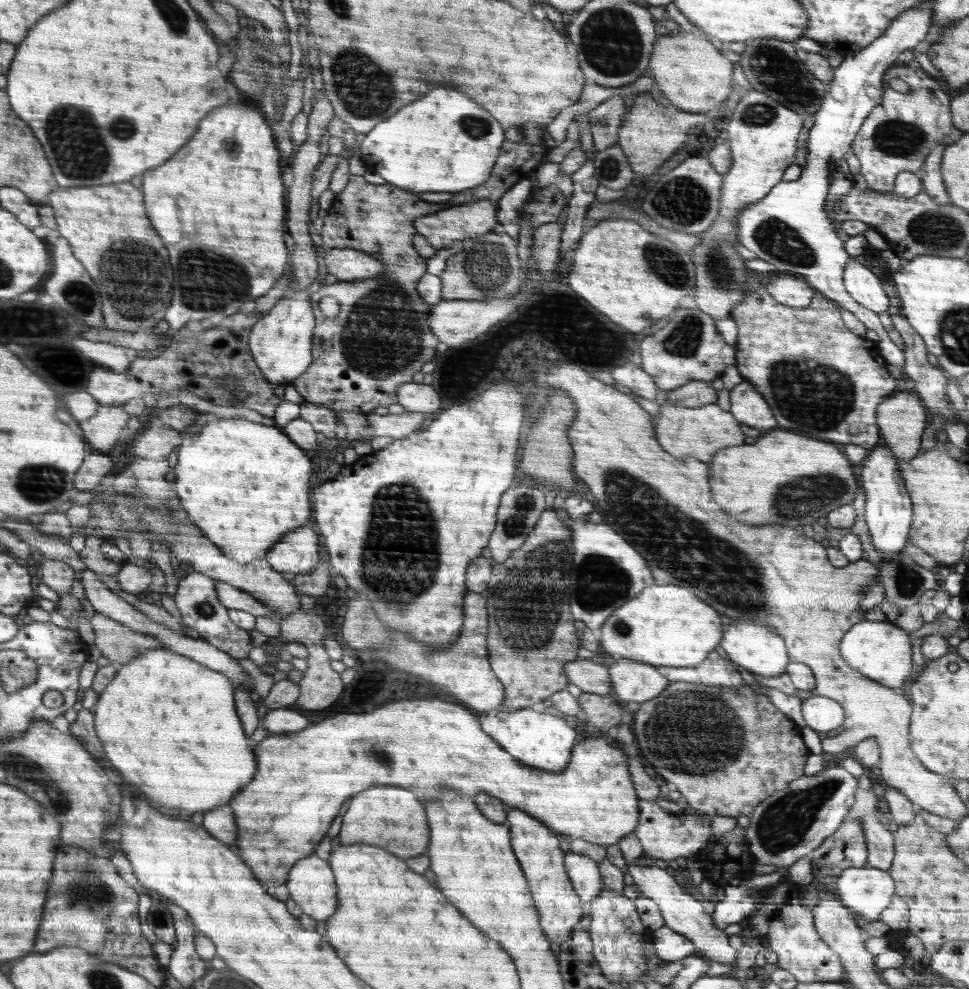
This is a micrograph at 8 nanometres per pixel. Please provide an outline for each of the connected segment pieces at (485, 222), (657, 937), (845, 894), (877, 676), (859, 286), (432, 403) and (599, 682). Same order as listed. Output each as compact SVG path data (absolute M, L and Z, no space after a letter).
M480 200L474 204L462 204L448 208L444 212L436 212L432 216L424 216L416 221L418 235L426 237L426 240L435 249L450 249L455 240L463 241L467 238L474 239L480 235L492 232L497 225L497 205L492 201Z
M666 925L650 933L650 944L656 949L656 955L665 961L681 961L698 952L697 945L689 937Z
M870 866L849 868L842 871L833 886L833 890L838 892L838 896L841 896L843 905L850 908L857 915L862 916L862 918L874 921L878 920L881 912L892 902L893 896L896 894L896 882L888 871L880 868Z
M866 619L862 620L862 624L854 624L850 636L846 636L846 640L841 642L841 654L850 668L862 672L869 680L892 689L902 686L912 668L908 633L888 620L878 622Z
M856 259L849 260L843 280L850 296L864 308L876 313L889 310L889 294L884 288L884 282Z
M410 381L397 392L397 402L410 412L436 412L440 408L440 396L432 386Z
M592 659L570 661L565 668L570 684L576 685L583 692L604 696L610 690L610 676L602 666L602 660L596 664Z

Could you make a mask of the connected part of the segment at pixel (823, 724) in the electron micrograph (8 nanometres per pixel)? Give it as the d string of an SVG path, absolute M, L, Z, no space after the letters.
M812 696L802 701L802 716L806 727L827 733L844 724L844 706L826 696Z

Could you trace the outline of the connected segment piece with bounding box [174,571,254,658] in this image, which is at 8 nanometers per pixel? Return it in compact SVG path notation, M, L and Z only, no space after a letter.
M190 571L188 577L178 586L174 599L181 611L183 623L197 630L204 639L210 641L210 644L229 652L232 656L248 657L248 652L254 648L252 638L246 629L232 620L230 608L222 602L217 581L212 576L206 576L204 572Z

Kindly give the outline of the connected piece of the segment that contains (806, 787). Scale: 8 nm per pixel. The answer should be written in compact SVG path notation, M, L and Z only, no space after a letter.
M841 766L825 768L814 775L802 775L790 782L789 786L770 795L770 798L758 804L749 816L747 828L749 851L755 855L759 864L772 864L777 867L790 868L799 858L810 855L824 838L830 837L840 827L854 804L854 795L858 790L858 780Z

